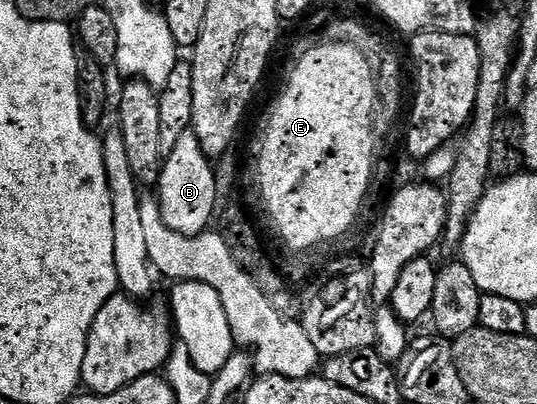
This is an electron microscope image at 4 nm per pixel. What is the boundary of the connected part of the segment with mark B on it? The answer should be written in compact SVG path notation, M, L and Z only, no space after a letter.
M189 130L173 145L173 153L169 153L163 160L163 172L159 175L157 184L157 198L161 217L173 233L181 233L185 237L204 234L211 223L211 218L216 218L217 212L214 209L214 201L217 198L217 185L220 180L215 176L212 160L207 158L207 154L201 149L201 141L197 141L194 131Z

